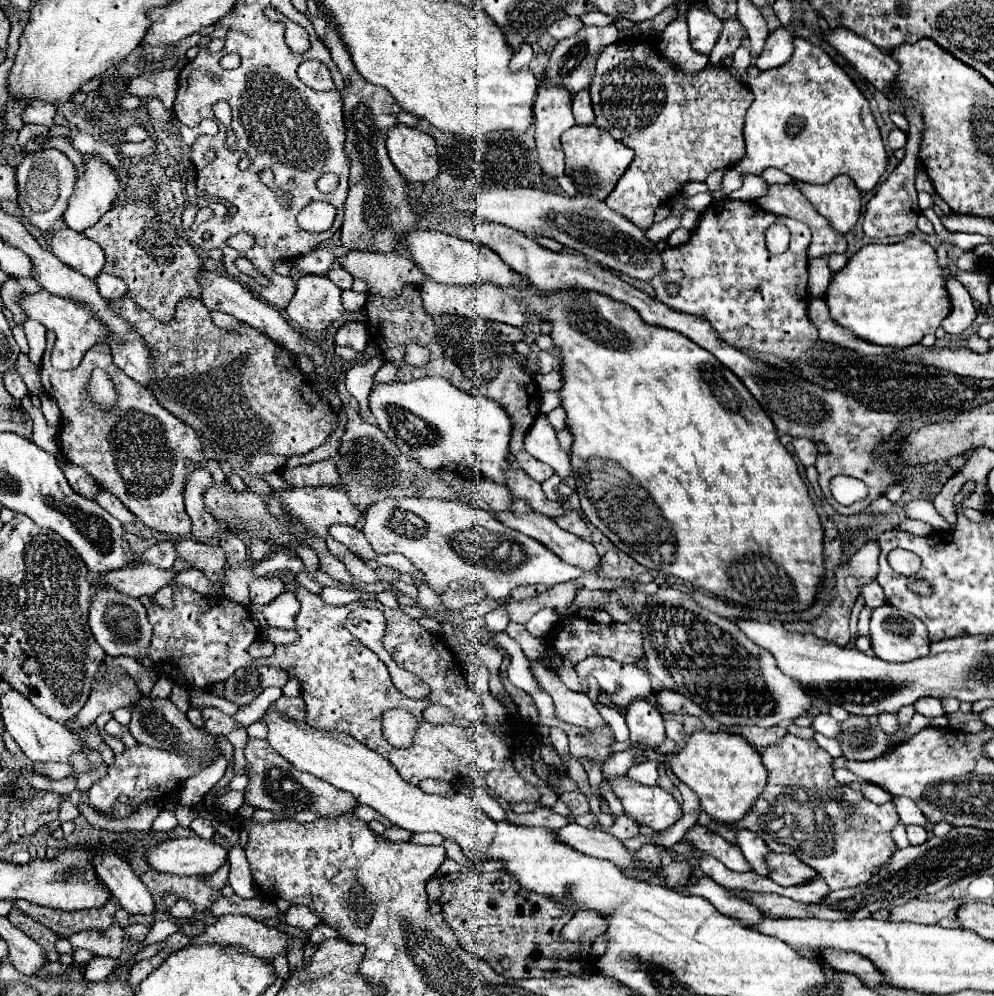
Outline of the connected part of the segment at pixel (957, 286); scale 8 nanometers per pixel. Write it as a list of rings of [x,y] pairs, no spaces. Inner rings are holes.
[[[940,246],[936,250],[936,254],[938,254],[938,264],[944,272],[946,292],[948,292],[948,300],[950,300],[950,306],[952,306],[950,314],[942,322],[942,328],[950,334],[962,334],[972,324],[972,320],[976,318],[976,308],[974,308],[974,302],[972,302],[970,294],[964,290],[964,286],[952,276],[950,266],[948,266],[946,248]]]

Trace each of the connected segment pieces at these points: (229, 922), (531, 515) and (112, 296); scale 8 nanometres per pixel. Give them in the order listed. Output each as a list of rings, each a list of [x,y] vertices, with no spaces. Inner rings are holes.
[[[220,916],[214,924],[214,944],[244,948],[250,956],[274,958],[288,950],[288,934],[268,928],[250,916]]]
[[[512,510],[492,512],[496,520],[506,524],[512,530],[518,530],[534,540],[540,540],[546,544],[546,548],[552,548],[556,556],[560,556],[568,564],[576,564],[580,570],[594,570],[594,566],[600,562],[598,552],[594,544],[562,530],[554,518],[540,514],[540,512],[528,512],[528,514],[516,514]]]
[[[100,274],[96,278],[96,284],[98,284],[98,290],[100,290],[100,296],[104,296],[106,300],[120,300],[128,294],[128,286],[124,280],[120,280],[118,276],[112,276],[112,274]]]

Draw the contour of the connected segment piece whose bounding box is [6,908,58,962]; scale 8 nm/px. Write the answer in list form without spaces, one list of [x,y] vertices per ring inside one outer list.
[[[12,908],[6,918],[12,920],[12,924],[16,924],[16,928],[20,928],[26,936],[30,936],[34,942],[38,942],[44,948],[44,954],[46,954],[48,962],[56,962],[58,960],[58,952],[56,952],[56,946],[54,946],[54,942],[58,940],[58,936],[52,934],[52,930],[44,928],[40,922],[36,922],[30,916],[26,916],[18,908]]]

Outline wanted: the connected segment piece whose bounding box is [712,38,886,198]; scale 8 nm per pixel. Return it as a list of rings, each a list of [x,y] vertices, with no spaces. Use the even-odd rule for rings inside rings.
[[[796,38],[794,54],[784,66],[760,72],[760,76],[748,78],[746,82],[754,92],[754,102],[748,108],[744,122],[746,156],[740,160],[740,164],[724,172],[722,192],[712,194],[712,198],[726,198],[732,190],[738,190],[742,186],[742,174],[762,174],[762,170],[768,166],[780,168],[794,180],[808,184],[826,184],[838,174],[848,174],[860,190],[868,192],[880,182],[886,170],[886,150],[870,104],[858,86],[850,80],[850,76],[820,46]]]

